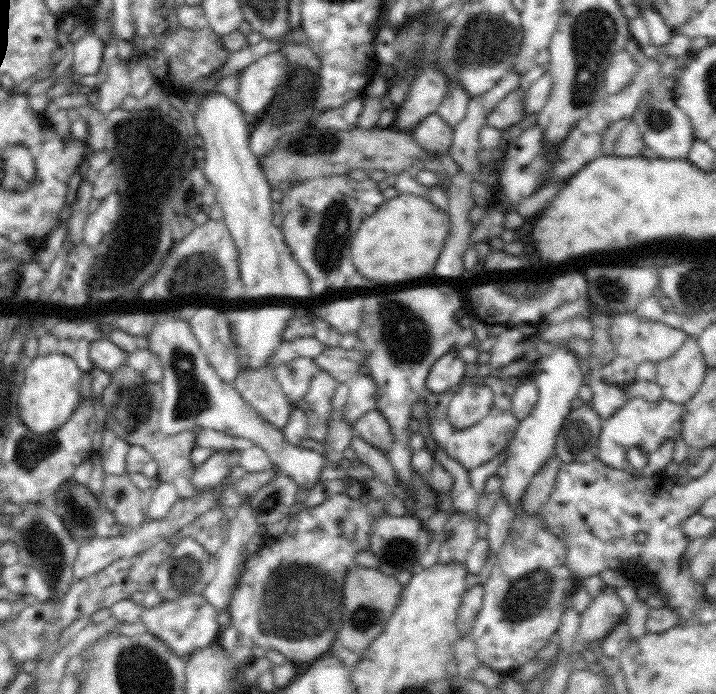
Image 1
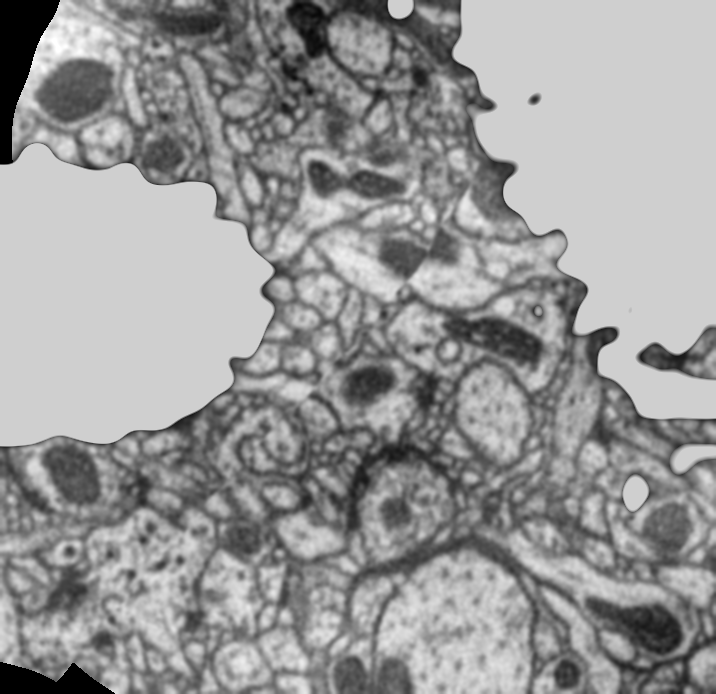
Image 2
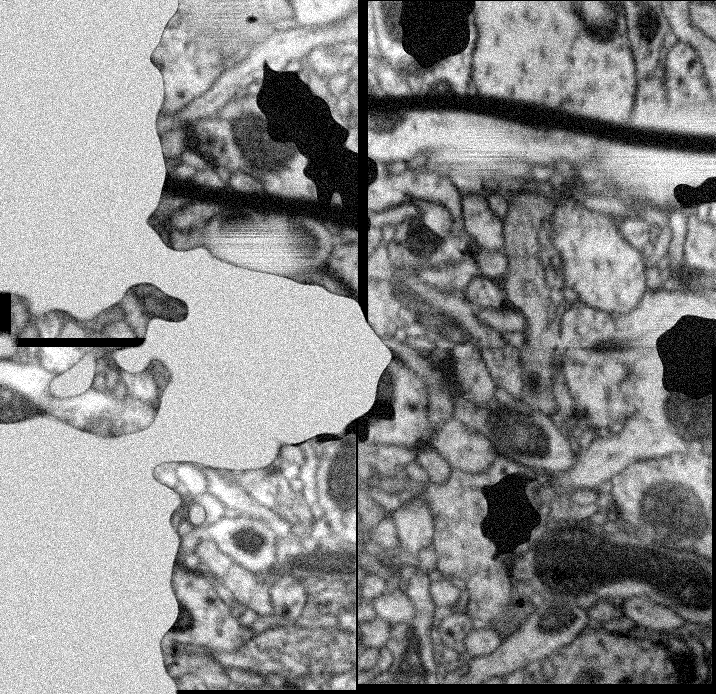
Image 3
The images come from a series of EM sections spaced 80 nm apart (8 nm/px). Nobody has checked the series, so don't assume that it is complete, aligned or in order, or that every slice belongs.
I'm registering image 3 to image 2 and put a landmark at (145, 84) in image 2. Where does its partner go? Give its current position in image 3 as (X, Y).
(305, 496)

